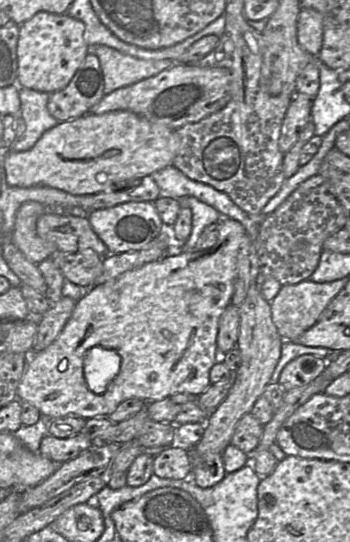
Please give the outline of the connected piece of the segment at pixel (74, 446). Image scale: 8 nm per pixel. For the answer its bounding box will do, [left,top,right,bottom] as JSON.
[38,433,94,464]

